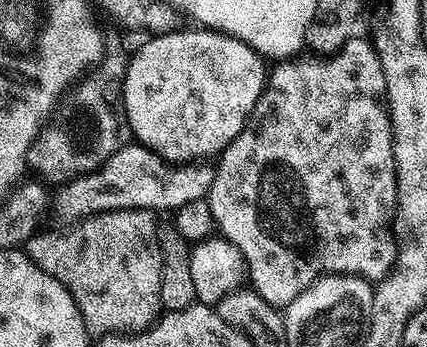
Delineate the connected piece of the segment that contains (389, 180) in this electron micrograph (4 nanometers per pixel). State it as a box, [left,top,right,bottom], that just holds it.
[206,37,395,309]

